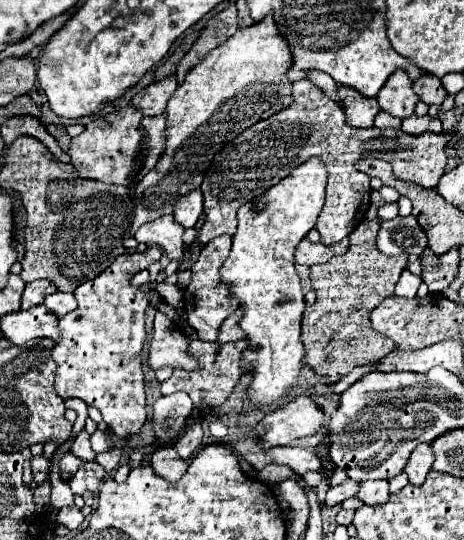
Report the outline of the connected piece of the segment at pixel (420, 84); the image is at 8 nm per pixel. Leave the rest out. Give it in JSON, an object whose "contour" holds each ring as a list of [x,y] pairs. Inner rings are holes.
{"contour":[[[424,74],[422,78],[418,78],[414,82],[414,92],[428,106],[432,106],[432,104],[434,106],[440,106],[444,102],[444,98],[448,96],[448,92],[440,84],[440,78],[436,78],[432,74]]]}

